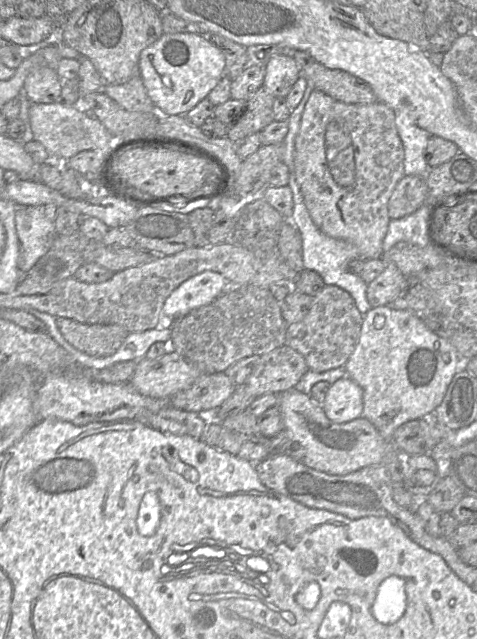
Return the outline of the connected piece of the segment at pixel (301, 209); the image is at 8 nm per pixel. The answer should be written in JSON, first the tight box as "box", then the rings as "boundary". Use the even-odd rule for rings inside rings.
{"box":[283,84,371,315],"boundary":[[[308,84],[308,87],[304,92],[302,100],[300,101],[298,106],[294,109],[294,111],[292,111],[290,114],[290,118],[288,120],[289,126],[288,133],[283,141],[285,145],[285,155],[283,163],[287,166],[289,171],[288,186],[292,191],[294,202],[293,214],[291,218],[288,220],[290,220],[295,225],[302,238],[302,265],[304,270],[315,271],[320,275],[325,285],[337,286],[343,289],[344,291],[348,292],[354,299],[355,305],[359,310],[359,312],[362,315],[364,315],[371,309],[371,305],[369,304],[366,297],[368,284],[366,284],[360,278],[360,276],[353,274],[349,270],[350,261],[359,258],[358,251],[356,247],[351,243],[346,242],[344,240],[328,237],[315,226],[304,204],[304,199],[295,176],[294,169],[295,139],[300,128],[302,113],[313,91],[314,91],[313,86],[310,86]]]}

